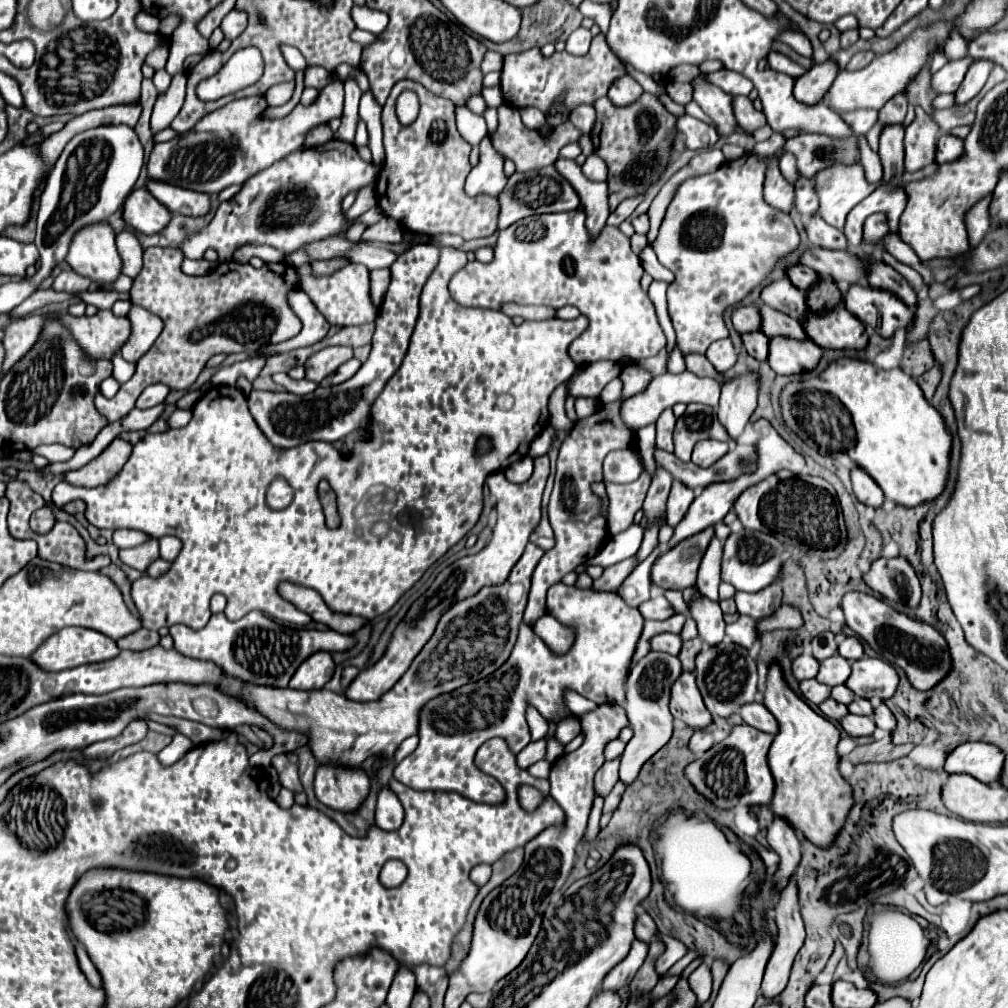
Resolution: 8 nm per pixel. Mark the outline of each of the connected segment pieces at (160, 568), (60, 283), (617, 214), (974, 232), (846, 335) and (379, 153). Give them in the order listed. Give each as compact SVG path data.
M156 558L156 560L148 566L146 574L152 576L152 578L158 578L158 576L162 576L168 568L170 568L170 562L166 562L166 560L162 560L162 558Z
M66 270L66 272L60 272L56 276L52 288L54 290L64 290L64 292L84 292L84 290L90 288L90 282L84 276L76 274L72 270Z
M638 194L638 196L632 196L632 198L622 200L622 202L618 204L618 208L608 216L608 224L610 224L610 226L618 226L620 222L624 222L624 220L634 212L634 208L642 202L642 198L644 198L644 194Z
M992 196L980 200L966 216L966 226L968 226L968 234L970 234L970 246L976 248L976 244L980 244L980 238L984 236L984 232L988 232L990 228L990 216L988 216L988 204L990 204Z
M842 304L832 308L832 312L824 312L824 316L808 312L808 320L800 320L800 324L806 336L820 348L862 350L868 344L864 324L856 316L852 316Z
M364 92L360 98L360 118L366 122L369 135L368 147L372 154L373 163L377 166L381 166L385 158L381 114L382 108L374 100L372 92Z

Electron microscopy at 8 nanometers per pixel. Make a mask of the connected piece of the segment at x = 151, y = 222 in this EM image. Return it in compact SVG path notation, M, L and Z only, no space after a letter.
M136 188L122 204L122 218L136 232L156 234L170 222L170 212L146 188Z

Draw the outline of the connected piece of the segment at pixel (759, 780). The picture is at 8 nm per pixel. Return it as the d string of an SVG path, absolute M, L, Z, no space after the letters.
M748 724L736 726L724 742L716 744L696 762L692 762L686 768L686 776L696 786L696 790L718 808L734 808L738 804L768 804L774 794L774 778L766 760L772 740L772 734L764 734Z

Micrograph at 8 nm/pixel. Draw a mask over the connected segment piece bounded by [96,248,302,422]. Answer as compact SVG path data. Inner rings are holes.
M178 248L144 250L144 266L130 290L134 304L158 314L164 320L164 330L152 348L136 362L134 376L120 386L114 398L96 394L96 410L116 422L124 418L136 404L136 398L150 384L166 384L176 390L188 390L206 366L208 356L226 352L258 350L264 344L290 340L302 329L300 318L286 304L286 290L296 286L296 270L290 264L272 262L260 270L234 260L218 264L206 276L186 276L180 270L184 256ZM222 330L242 330L242 344L222 334Z

